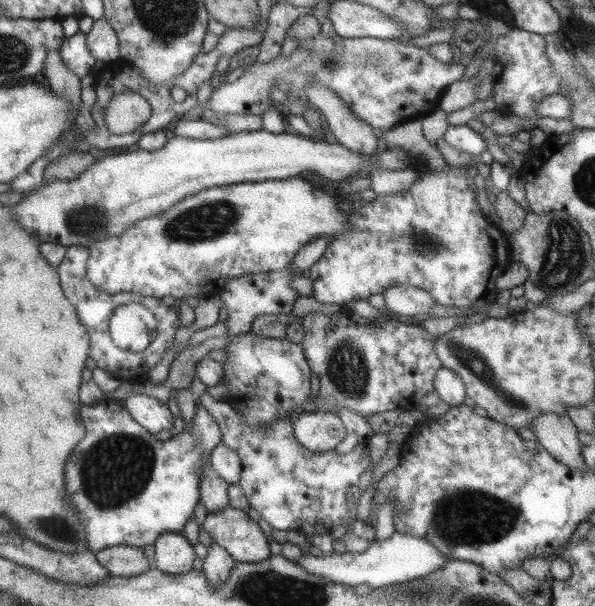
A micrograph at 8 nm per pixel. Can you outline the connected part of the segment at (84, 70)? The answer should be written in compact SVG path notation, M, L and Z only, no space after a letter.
M79 31L66 37L59 48L63 64L81 80L93 71L94 64L97 62L87 46L87 35Z

